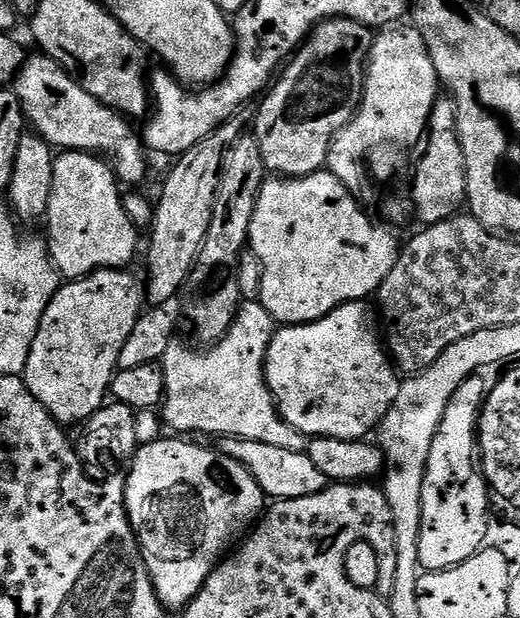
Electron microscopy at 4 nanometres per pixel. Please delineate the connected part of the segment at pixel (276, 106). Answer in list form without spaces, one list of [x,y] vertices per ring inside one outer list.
[[[331,17],[313,26],[312,33],[301,42],[283,72],[260,98],[261,106],[251,125],[270,174],[306,177],[326,168],[334,135],[351,123],[361,106],[365,66],[374,40],[370,26],[346,17]]]

